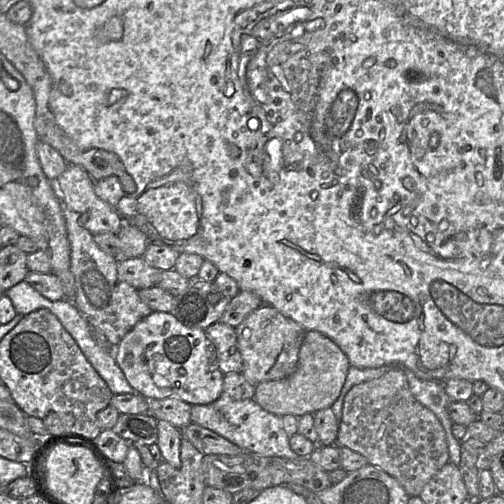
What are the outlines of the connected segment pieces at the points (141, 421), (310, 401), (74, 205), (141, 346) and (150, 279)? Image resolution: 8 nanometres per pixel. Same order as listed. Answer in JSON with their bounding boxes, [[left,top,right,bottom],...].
[[112,413,157,446],[253,331,350,416],[56,164,123,235],[114,311,224,405],[117,257,162,290]]

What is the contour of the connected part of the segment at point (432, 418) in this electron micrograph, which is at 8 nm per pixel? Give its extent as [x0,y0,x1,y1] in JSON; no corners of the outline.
[336,369,449,497]

